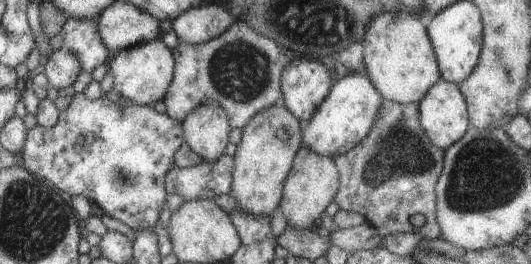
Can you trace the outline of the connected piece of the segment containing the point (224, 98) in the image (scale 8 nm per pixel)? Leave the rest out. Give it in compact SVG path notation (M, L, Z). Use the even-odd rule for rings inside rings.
M237 20L220 36L205 43L195 45L180 42L172 52L175 71L164 103L167 106L167 114L174 120L182 123L188 113L198 105L202 105L204 101L214 101L225 110L232 127L243 129L255 114L269 106L282 104L281 78L291 56L280 52L279 44L275 40L258 34L246 21Z

